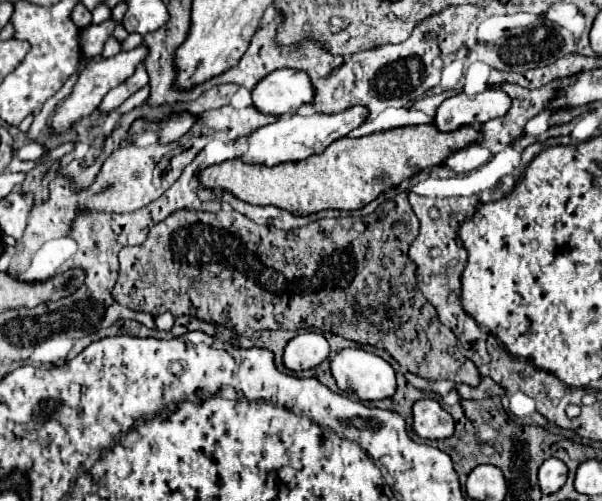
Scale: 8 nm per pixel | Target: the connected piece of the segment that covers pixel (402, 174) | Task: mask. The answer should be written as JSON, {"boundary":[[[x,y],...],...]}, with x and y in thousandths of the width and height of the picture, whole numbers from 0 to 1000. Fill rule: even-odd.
{"boundary":[[[719,250],[659,253],[596,277],[566,273],[533,309],[520,309],[500,325],[467,325],[467,333],[414,333],[397,317],[370,321],[367,329],[341,333],[331,345],[331,365],[344,377],[380,381],[417,409],[453,409],[487,429],[517,429],[540,417],[590,421],[693,341],[733,329],[749,305],[792,281],[792,269],[776,250],[746,265],[726,261]]]}

